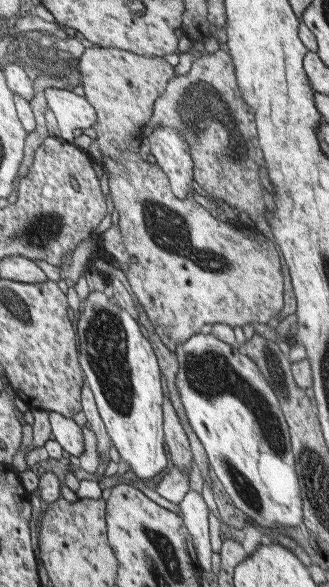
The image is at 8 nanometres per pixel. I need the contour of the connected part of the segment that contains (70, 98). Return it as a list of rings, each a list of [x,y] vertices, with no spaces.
[[[49,88],[46,91],[48,107],[53,112],[59,135],[65,141],[73,141],[73,129],[87,129],[96,121],[96,114],[87,100],[71,89]]]

